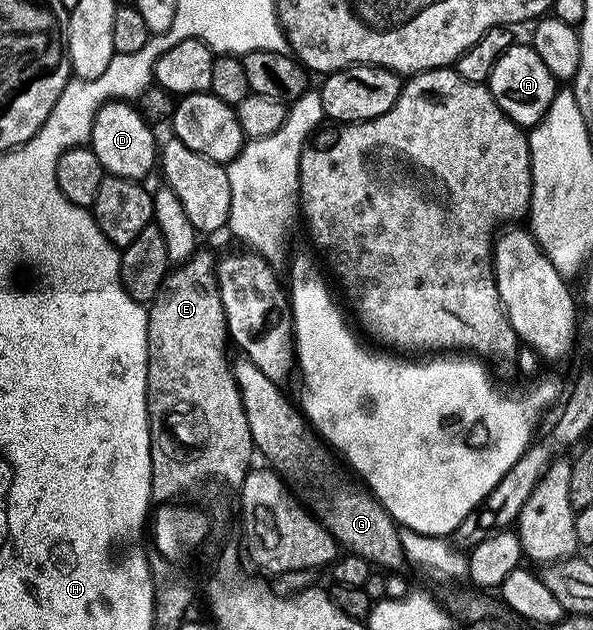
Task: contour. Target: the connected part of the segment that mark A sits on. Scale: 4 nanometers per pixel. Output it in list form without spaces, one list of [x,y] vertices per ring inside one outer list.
[[[529,44],[511,47],[503,60],[495,64],[495,72],[491,72],[487,85],[502,112],[522,128],[540,124],[559,93],[558,78],[553,75],[551,68],[547,68],[547,64],[543,64],[543,56],[539,56],[539,52],[535,52]]]

